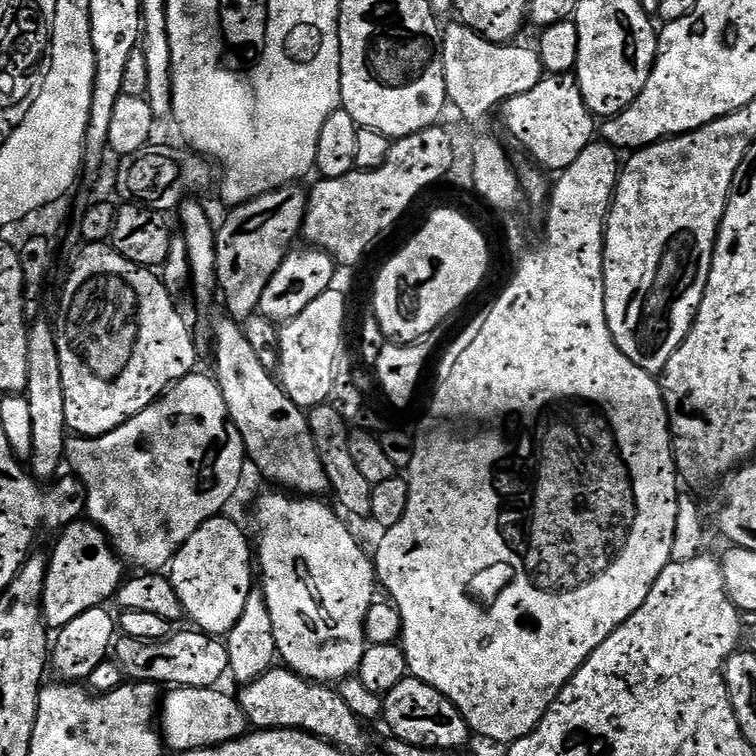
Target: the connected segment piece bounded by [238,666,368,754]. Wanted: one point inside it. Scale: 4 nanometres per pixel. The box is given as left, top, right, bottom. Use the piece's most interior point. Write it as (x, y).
(281, 698)

